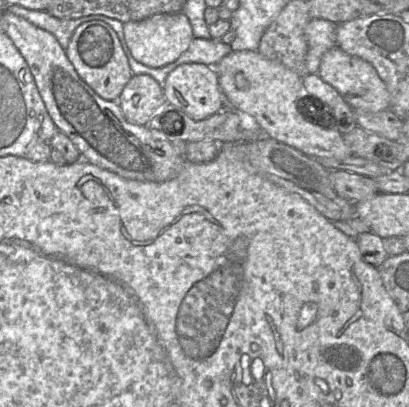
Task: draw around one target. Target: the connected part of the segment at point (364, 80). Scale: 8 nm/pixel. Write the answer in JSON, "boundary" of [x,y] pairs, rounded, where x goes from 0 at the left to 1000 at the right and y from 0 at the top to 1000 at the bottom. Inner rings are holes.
{"boundary":[[[829,113],[790,133],[778,177],[780,187],[817,214],[863,270],[922,278],[954,268],[954,231],[914,162],[873,138],[844,130]]]}

